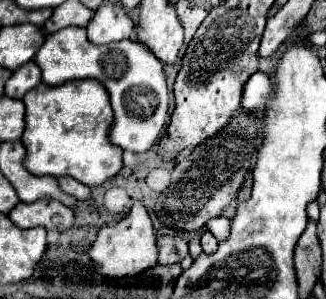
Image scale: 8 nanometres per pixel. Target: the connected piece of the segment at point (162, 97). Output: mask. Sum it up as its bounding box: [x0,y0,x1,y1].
[34,27,168,153]

